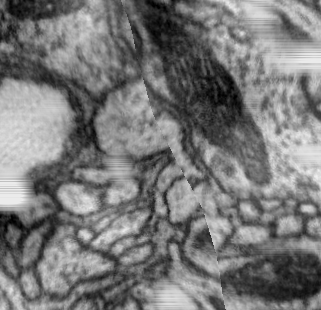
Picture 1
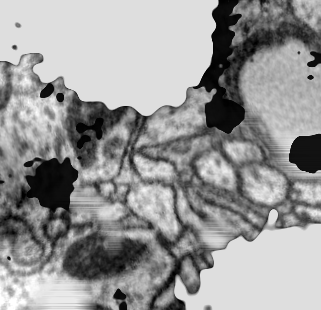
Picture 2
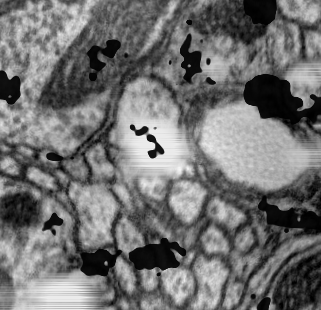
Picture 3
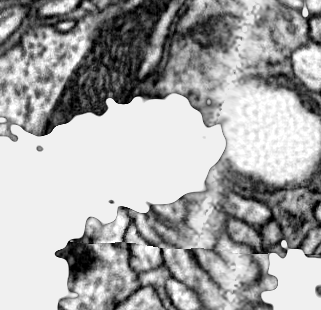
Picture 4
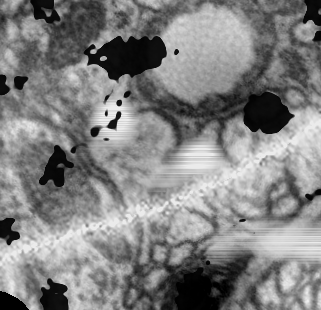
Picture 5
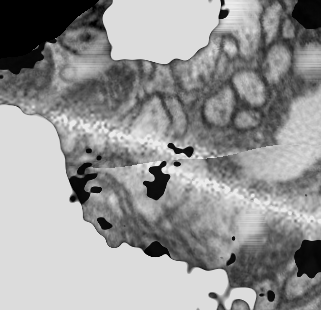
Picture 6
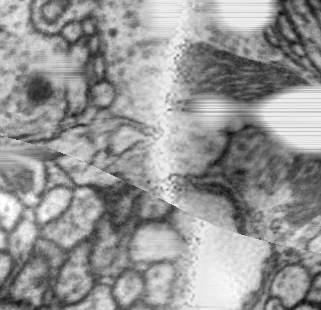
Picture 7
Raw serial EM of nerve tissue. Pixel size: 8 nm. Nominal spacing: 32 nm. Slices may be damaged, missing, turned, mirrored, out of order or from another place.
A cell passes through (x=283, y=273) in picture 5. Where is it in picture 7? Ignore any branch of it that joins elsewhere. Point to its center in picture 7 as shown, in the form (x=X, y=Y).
(x=6, y=209)

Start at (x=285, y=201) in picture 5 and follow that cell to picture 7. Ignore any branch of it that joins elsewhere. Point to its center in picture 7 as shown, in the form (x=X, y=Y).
(x=52, y=203)

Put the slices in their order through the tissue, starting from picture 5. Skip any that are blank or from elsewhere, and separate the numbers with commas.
5, 6, 1, 2, 4, 3, 7

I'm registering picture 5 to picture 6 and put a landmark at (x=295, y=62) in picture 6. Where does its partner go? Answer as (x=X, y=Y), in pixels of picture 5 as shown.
(x=263, y=87)

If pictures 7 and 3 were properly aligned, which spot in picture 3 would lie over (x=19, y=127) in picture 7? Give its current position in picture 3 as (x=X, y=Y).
(x=50, y=241)

